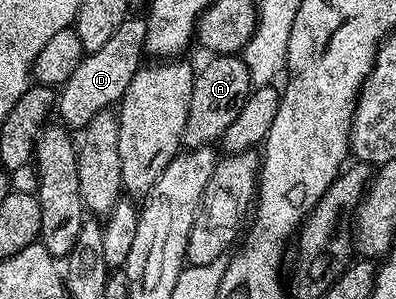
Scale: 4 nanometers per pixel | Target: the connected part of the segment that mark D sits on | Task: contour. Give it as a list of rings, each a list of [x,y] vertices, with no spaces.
[[[128,16],[121,27],[113,31],[101,51],[86,54],[77,71],[73,71],[73,75],[69,75],[69,79],[58,90],[57,117],[68,130],[83,131],[98,113],[118,106],[126,95],[133,75],[144,64],[147,48],[147,22],[142,16],[135,16]]]

